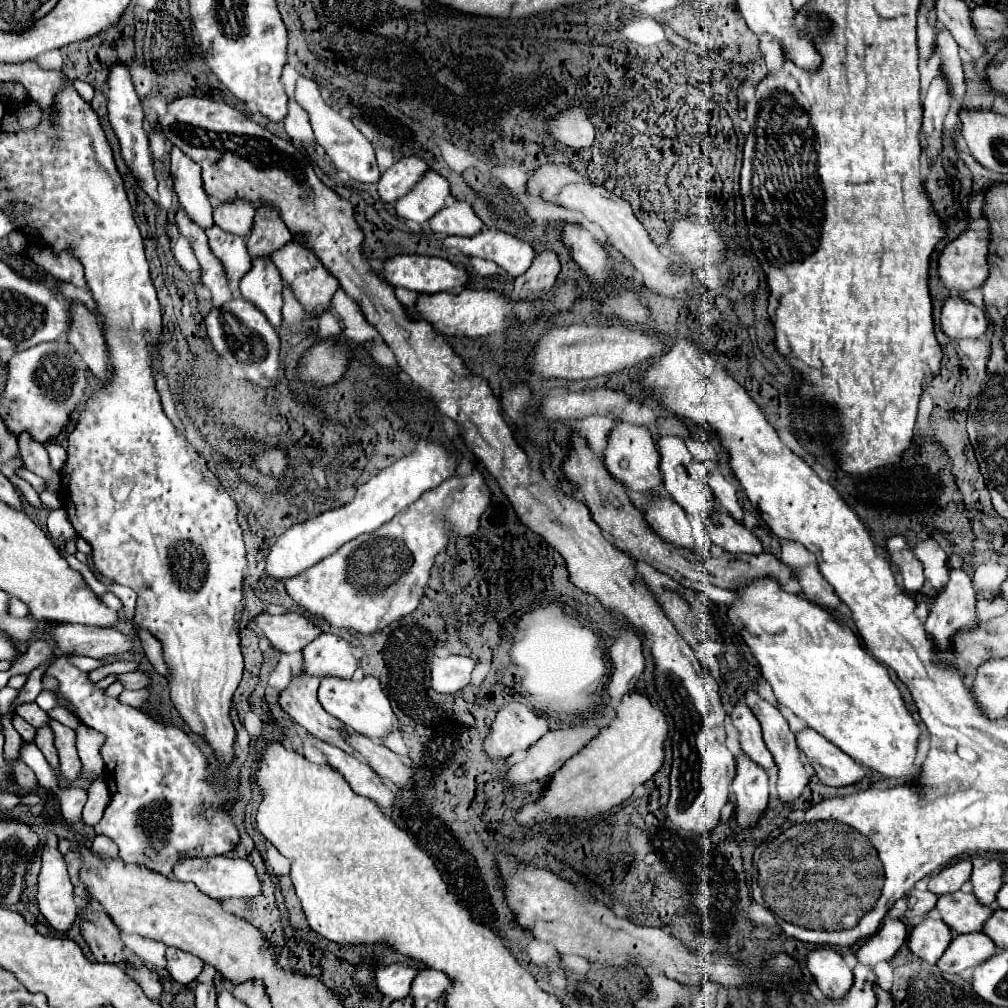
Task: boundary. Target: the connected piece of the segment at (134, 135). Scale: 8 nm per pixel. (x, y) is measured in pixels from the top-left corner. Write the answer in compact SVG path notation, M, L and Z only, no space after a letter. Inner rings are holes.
M114 65L110 67L110 77L108 77L108 87L110 87L110 95L108 95L108 119L110 125L120 141L120 153L122 159L126 163L126 167L130 167L130 171L134 173L134 177L138 179L138 187L154 201L158 203L158 179L154 175L154 161L150 155L150 145L148 145L148 133L144 131L144 111L140 105L140 99L136 95L136 89L132 85L130 73L124 65Z

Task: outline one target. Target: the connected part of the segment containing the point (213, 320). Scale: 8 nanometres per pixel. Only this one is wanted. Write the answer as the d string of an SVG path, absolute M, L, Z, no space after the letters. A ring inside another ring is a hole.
M234 299L228 305L222 305L218 309L212 309L208 317L204 319L208 337L216 351L220 351L226 357L236 357L236 361L242 365L244 377L258 385L258 387L274 387L280 377L280 337L276 329L270 325L270 321L260 313L252 303L244 299Z

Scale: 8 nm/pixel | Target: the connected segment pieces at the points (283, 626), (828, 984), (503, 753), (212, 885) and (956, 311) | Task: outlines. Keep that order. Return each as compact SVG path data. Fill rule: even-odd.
M284 613L284 615L256 615L250 625L258 631L258 635L266 637L268 643L282 653L302 651L308 641L314 641L322 631L300 613Z
M816 949L808 955L808 969L814 975L820 991L832 999L840 1001L844 995L848 995L854 975L844 963L842 955L834 949Z
M522 703L502 707L496 713L490 729L490 735L484 741L484 751L496 759L504 759L514 751L528 749L550 731L546 719Z
M210 857L210 859L188 859L188 861L180 861L180 865L176 865L174 869L174 877L182 883L194 883L202 893L206 893L208 897L214 897L218 901L222 899L252 899L256 895L260 895L260 879L256 875L256 869L252 867L250 861L240 859L240 857Z
M956 297L944 303L940 327L950 339L980 339L988 329L988 321L984 309Z

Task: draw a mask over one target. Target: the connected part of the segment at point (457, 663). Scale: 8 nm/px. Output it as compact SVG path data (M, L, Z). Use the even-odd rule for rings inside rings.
M462 655L432 659L432 689L438 693L458 693L470 685L474 661Z

